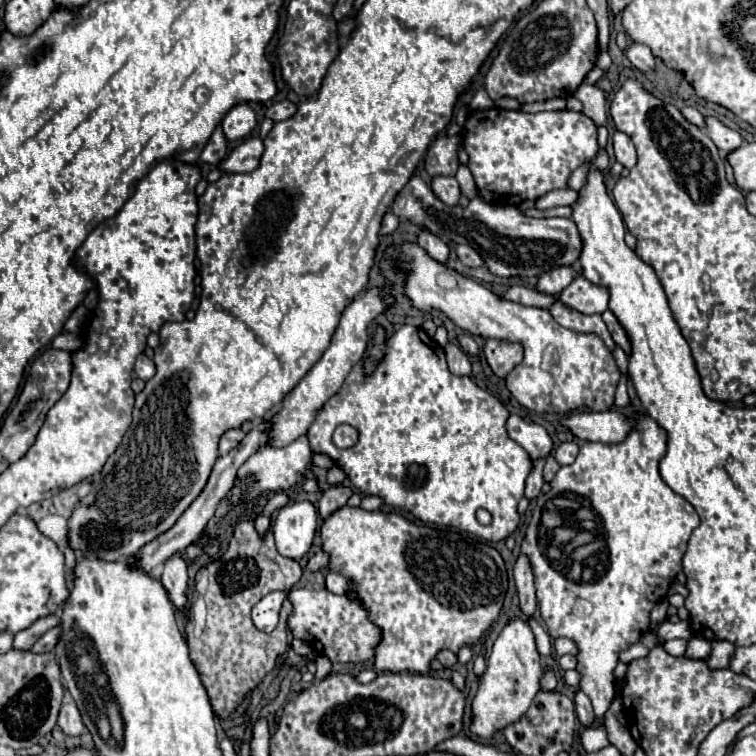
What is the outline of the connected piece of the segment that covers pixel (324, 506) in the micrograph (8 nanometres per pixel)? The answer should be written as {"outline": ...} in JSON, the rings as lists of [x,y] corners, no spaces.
{"outline":[[[328,487],[318,501],[318,515],[322,519],[330,517],[334,511],[338,511],[340,507],[346,505],[350,495],[352,495],[352,491],[346,487]]]}

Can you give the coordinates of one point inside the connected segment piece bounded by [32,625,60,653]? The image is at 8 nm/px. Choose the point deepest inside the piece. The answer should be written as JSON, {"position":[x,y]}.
{"position":[46,643]}

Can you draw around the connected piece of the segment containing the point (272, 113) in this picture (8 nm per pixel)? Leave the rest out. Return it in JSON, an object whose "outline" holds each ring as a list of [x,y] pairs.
{"outline":[[[288,99],[276,101],[276,103],[272,103],[272,105],[266,109],[266,117],[274,119],[274,121],[290,119],[294,113],[296,113],[296,105],[294,105],[292,101],[288,101]]]}

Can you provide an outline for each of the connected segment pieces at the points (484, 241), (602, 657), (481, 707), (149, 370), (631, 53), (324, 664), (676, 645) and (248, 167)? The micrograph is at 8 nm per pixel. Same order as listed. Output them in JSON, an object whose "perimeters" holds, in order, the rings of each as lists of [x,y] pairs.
{"perimeters":[[[[412,177],[402,191],[396,195],[390,211],[398,217],[408,219],[418,227],[426,227],[434,235],[470,245],[482,259],[490,273],[498,277],[538,277],[554,267],[574,265],[582,251],[582,239],[578,227],[566,217],[528,217],[518,211],[518,207],[500,207],[484,203],[484,199],[474,197],[466,209],[446,207],[436,199],[432,189],[420,179]]],[[[638,419],[630,437],[618,445],[584,443],[572,465],[560,467],[552,479],[552,489],[532,501],[532,517],[522,541],[522,551],[530,557],[536,585],[536,599],[540,615],[552,639],[568,637],[576,643],[580,673],[580,691],[584,691],[594,707],[596,723],[586,727],[580,735],[586,753],[608,745],[604,711],[614,699],[614,667],[618,657],[630,645],[638,643],[650,633],[650,611],[682,571],[682,557],[690,533],[700,525],[694,507],[678,493],[674,493],[658,473],[658,463],[666,453],[666,433],[654,419]]],[[[514,617],[502,627],[498,637],[494,639],[492,651],[486,661],[486,671],[480,677],[478,693],[472,701],[472,711],[474,711],[474,721],[470,727],[472,733],[476,733],[482,739],[490,739],[496,731],[520,719],[520,715],[528,711],[528,703],[532,703],[536,691],[540,689],[542,673],[544,669],[540,665],[534,633],[526,619]]],[[[144,353],[142,355],[138,355],[138,359],[136,359],[136,375],[142,379],[142,381],[148,381],[154,373],[156,373],[156,365],[154,365],[154,361],[152,359],[148,359]]],[[[632,43],[632,45],[628,47],[626,55],[628,55],[630,63],[632,63],[636,69],[640,69],[642,73],[650,73],[650,71],[654,69],[654,65],[656,65],[656,57],[652,55],[650,47],[646,47],[646,45],[642,45],[642,43]]],[[[320,655],[316,660],[316,667],[317,670],[314,676],[316,679],[322,679],[330,674],[332,662],[325,655]]],[[[672,639],[672,641],[664,641],[664,651],[668,655],[674,655],[674,657],[682,657],[684,651],[686,651],[686,641],[684,639]]],[[[250,137],[242,141],[222,163],[220,169],[226,173],[248,173],[260,165],[264,153],[264,143],[260,137]]]]}

